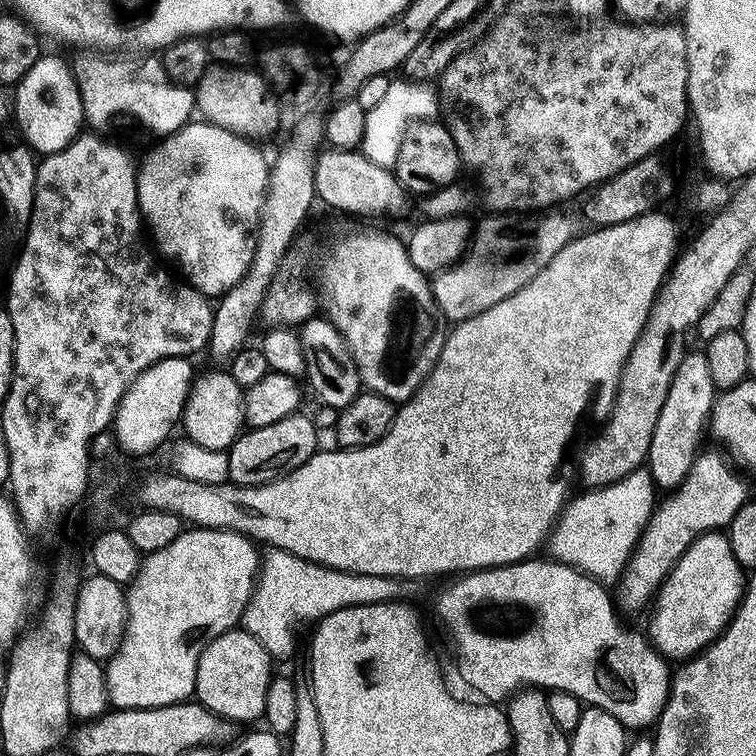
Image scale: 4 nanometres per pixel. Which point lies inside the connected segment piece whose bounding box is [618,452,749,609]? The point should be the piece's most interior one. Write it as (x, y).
(706, 500)

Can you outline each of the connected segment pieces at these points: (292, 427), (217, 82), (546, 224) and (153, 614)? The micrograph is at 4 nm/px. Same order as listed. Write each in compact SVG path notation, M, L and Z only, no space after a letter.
M293 414L286 418L278 418L278 422L270 422L270 426L248 428L237 436L231 448L227 449L228 477L231 483L241 486L269 484L279 476L293 472L298 466L305 464L318 451L316 444L316 428L308 416Z
M209 67L208 72L202 74L202 78L194 85L196 108L207 123L230 130L245 140L261 142L279 130L282 104L268 80L259 71L252 71L248 68Z
M564 210L549 211L541 215L544 216L541 220L528 220L532 218L521 218L516 214L492 214L487 217L489 220L478 224L467 255L459 264L444 269L431 281L432 295L443 319L459 322L466 318L474 318L482 314L482 310L490 310L490 306L502 302L502 298L510 298L510 294L522 290L522 286L530 283L546 267L550 258L554 258L554 254L558 254L558 250L562 250L562 246L569 244L573 238L572 220L560 211Z
M192 528L181 531L160 554L139 557L136 573L126 590L125 631L116 654L104 668L107 699L115 709L165 708L183 703L195 693L197 662L202 647L201 641L196 640L209 637L208 626L213 625L211 631L219 634L239 623L259 569L260 554L254 547L255 543L239 532Z

